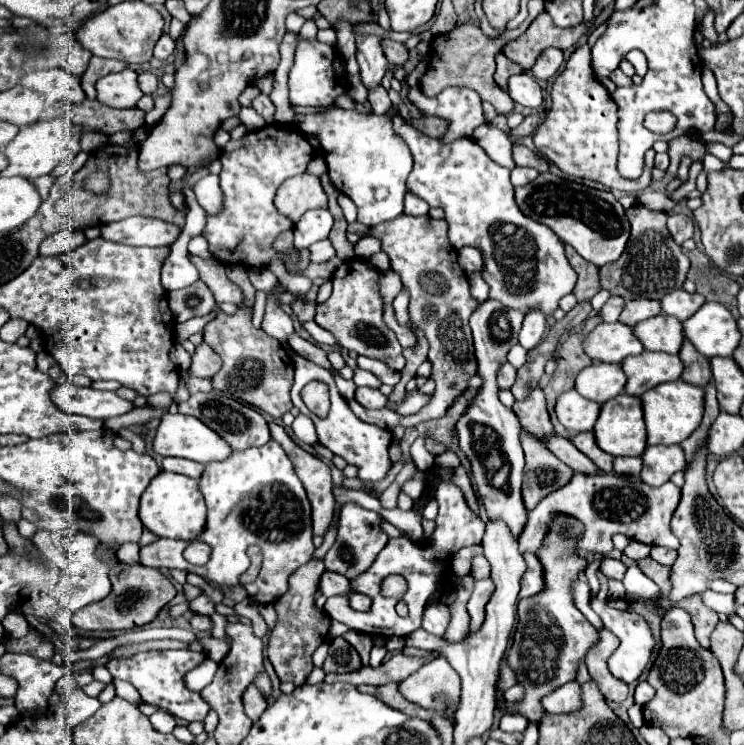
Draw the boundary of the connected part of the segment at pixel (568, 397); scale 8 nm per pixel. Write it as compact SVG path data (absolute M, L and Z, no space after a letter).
M568 390L560 394L560 398L556 400L556 416L560 424L574 434L592 430L598 412L600 412L600 404L582 398L576 390Z

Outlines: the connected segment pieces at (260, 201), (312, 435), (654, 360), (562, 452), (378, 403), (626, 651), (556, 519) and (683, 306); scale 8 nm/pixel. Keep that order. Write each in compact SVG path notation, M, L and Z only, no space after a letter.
M266 126L262 130L256 132L248 132L242 140L230 140L222 154L222 172L220 172L220 186L224 190L224 212L218 216L208 216L208 224L202 230L202 236L208 240L210 244L210 252L222 260L222 262L230 262L230 264L250 264L250 266L262 266L268 264L274 258L274 250L272 250L272 242L274 238L282 232L292 228L292 222L284 216L278 214L276 206L274 206L274 196L278 186L296 174L302 174L308 166L308 162L312 160L314 150L308 144L308 140L298 132L298 130L286 130L286 126Z
M298 414L296 416L296 420L292 424L292 432L296 434L298 440L302 440L306 444L316 444L318 442L318 438L316 438L316 426L304 414Z
M644 350L638 356L624 358L620 366L628 378L624 392L630 396L640 396L658 384L674 382L680 378L684 370L678 356L670 356L664 352L648 352L648 350Z
M554 434L548 438L548 450L556 454L562 462L566 462L578 474L598 474L598 468L592 460L588 460L570 440Z
M358 388L356 402L360 402L364 408L384 408L388 398L378 388Z
M592 600L592 610L602 618L602 624L614 632L620 638L620 646L614 650L614 654L608 658L608 670L618 678L624 680L626 684L632 684L638 680L638 676L642 674L642 670L646 668L652 648L654 648L654 640L652 640L652 632L648 628L648 624L630 608L630 604L626 600Z
M554 514L550 518L548 534L542 548L536 552L544 568L544 590L518 602L518 626L516 638L512 638L508 664L516 672L518 682L526 688L526 696L520 704L508 704L508 708L520 712L530 722L540 722L544 714L540 698L574 680L578 662L584 660L586 650L598 640L596 628L574 606L574 582L588 566L588 560L576 554L576 542L582 538L582 534L584 524L568 514Z
M674 290L662 298L662 314L676 316L680 322L690 318L706 300L700 294L688 294L686 290Z

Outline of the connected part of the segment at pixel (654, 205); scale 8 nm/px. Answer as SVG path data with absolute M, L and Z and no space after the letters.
M652 190L640 192L638 194L638 202L642 202L650 210L662 210L662 212L668 212L668 214L676 208L676 202L672 202L668 198L668 194L664 194L664 192L652 192Z

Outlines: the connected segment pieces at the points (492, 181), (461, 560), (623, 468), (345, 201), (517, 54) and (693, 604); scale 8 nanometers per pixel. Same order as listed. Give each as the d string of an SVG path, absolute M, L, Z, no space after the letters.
M400 116L394 118L394 130L404 138L414 156L408 188L430 206L440 206L446 212L448 238L454 248L472 246L482 252L482 278L490 286L488 298L524 314L528 314L528 310L544 310L546 316L554 314L560 298L570 294L576 286L578 274L564 256L560 238L548 226L526 218L518 210L510 170L496 164L470 138L444 144L422 134Z
M481 544L464 547L453 555L451 567L457 577L462 577L470 572L471 560L476 554L483 554Z
M614 458L614 472L620 476L638 476L642 470L640 458Z
M340 194L340 196L338 196L338 204L340 204L342 212L344 212L344 218L346 218L348 222L354 222L354 220L356 220L356 206L354 206L354 202L352 202L348 196Z
M542 12L542 14L530 24L530 28L528 28L520 38L508 42L508 44L502 48L502 52L504 52L512 62L516 62L516 64L522 66L524 70L528 70L544 48L554 46L554 48L566 50L566 48L574 46L586 30L588 30L588 28L586 28L586 26L580 26L580 24L574 26L574 28L558 28L558 26L552 22L552 18L548 18L548 14Z
M700 596L686 598L686 600L682 600L676 606L680 606L680 608L684 608L684 610L690 612L696 640L700 642L702 648L708 650L710 648L710 634L712 634L712 630L718 624L718 614L714 610L710 610L708 606L704 606L704 602L700 600Z

